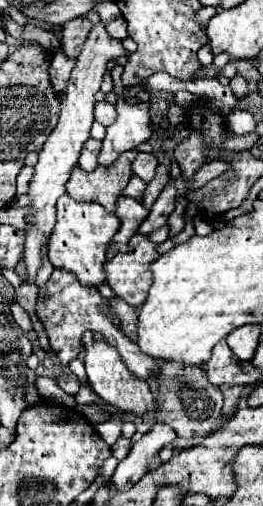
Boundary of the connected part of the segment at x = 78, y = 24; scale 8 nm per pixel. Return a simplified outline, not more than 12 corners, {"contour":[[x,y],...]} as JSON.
{"contour":[[87,16],[63,24],[61,48],[77,58],[93,24]]}

